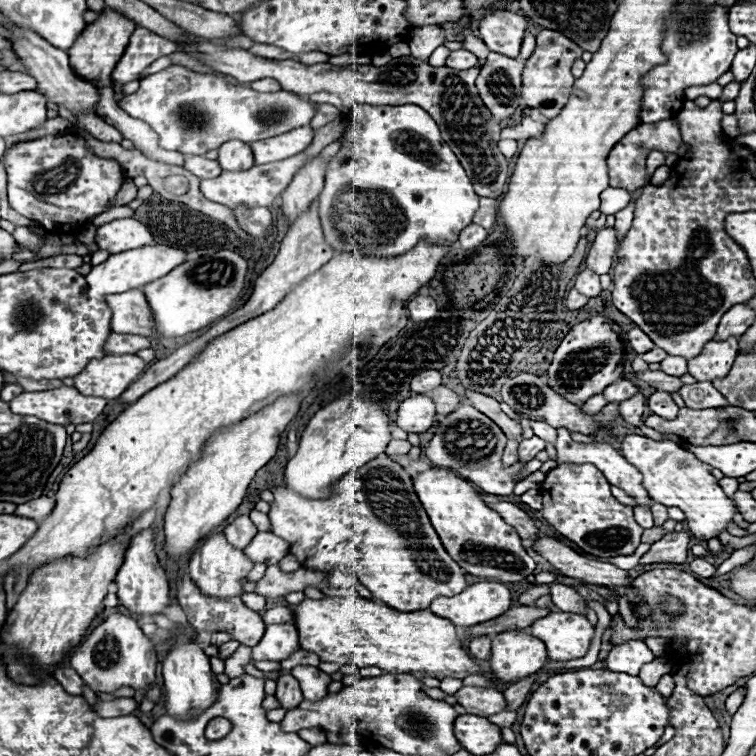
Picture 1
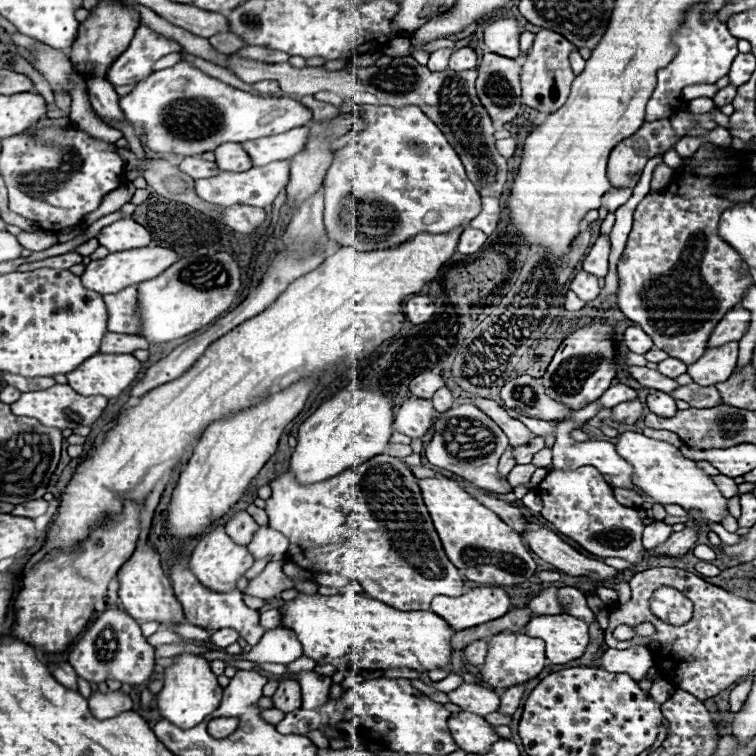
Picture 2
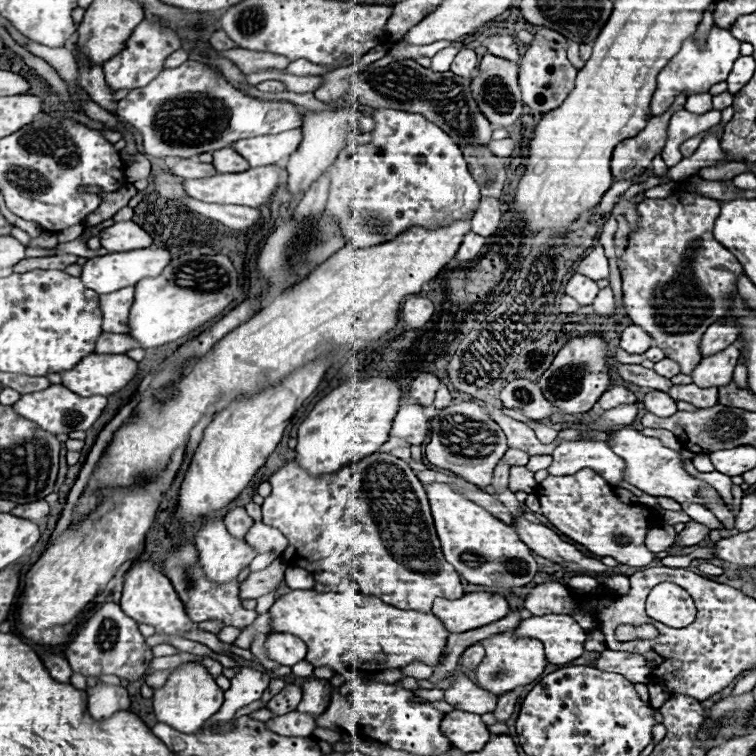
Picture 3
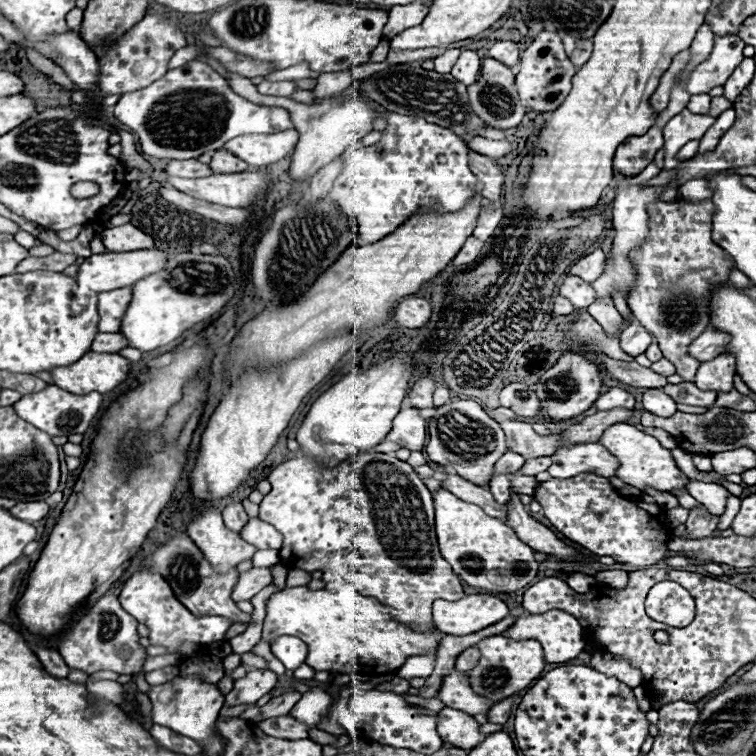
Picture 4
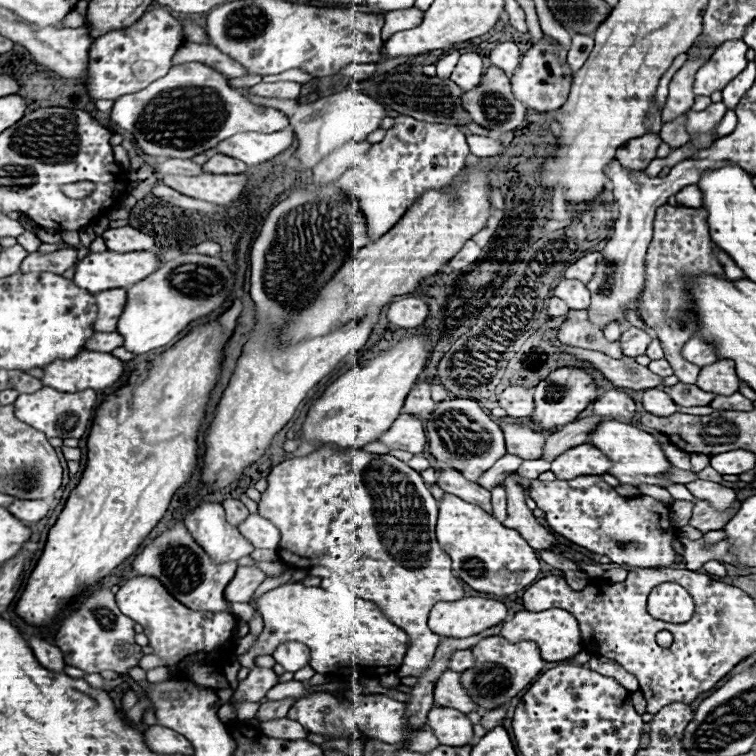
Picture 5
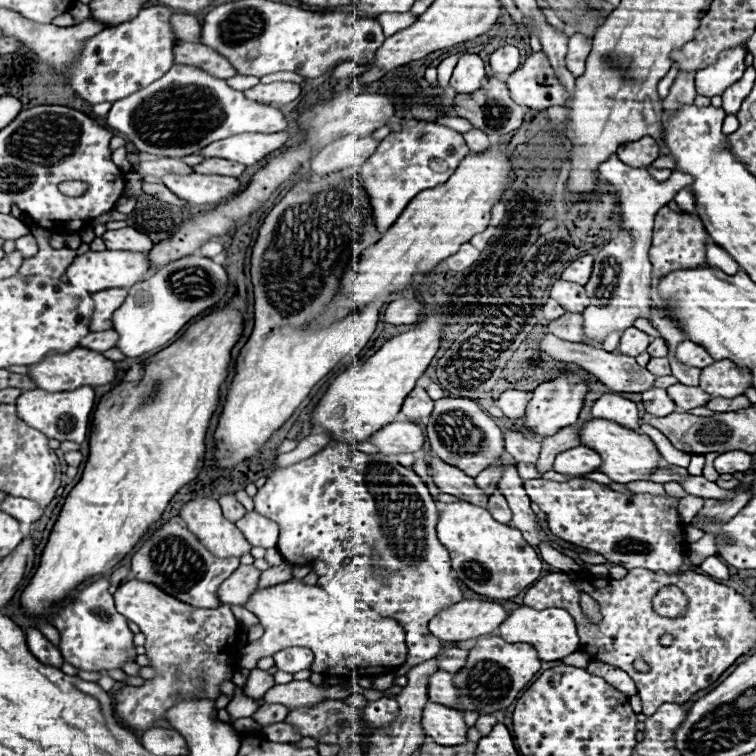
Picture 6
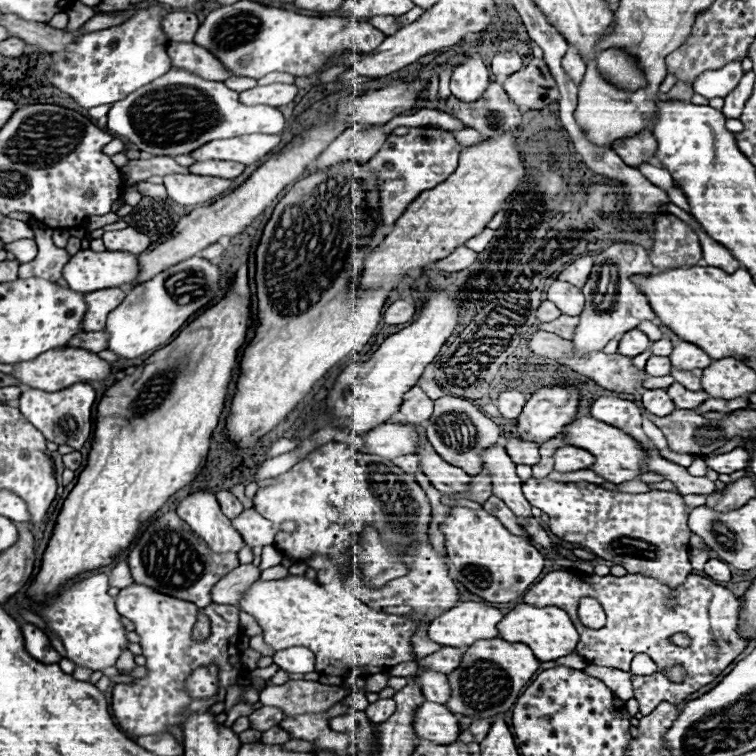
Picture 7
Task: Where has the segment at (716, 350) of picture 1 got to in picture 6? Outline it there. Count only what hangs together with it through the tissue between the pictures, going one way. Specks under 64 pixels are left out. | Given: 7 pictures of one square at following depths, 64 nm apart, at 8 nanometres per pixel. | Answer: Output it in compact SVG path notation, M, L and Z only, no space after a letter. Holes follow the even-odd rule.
M718 360L702 370L700 388L714 398L736 398L752 388L752 374L732 360Z

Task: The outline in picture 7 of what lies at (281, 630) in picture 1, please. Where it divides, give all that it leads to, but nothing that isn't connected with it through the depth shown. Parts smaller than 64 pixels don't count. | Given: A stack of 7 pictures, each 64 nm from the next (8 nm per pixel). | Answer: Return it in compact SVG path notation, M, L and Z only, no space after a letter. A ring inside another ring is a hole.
M294 646L288 650L276 652L274 664L278 664L280 670L294 672L294 674L310 674L316 670L314 668L314 654L302 646Z

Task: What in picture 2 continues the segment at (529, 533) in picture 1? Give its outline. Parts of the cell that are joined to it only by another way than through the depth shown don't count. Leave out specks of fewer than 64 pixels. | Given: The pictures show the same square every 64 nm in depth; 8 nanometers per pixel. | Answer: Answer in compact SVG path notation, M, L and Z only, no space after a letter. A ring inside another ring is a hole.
M474 490L474 498L476 498L480 504L484 504L486 508L490 508L494 514L498 514L498 516L500 516L508 526L512 526L516 532L524 532L524 530L526 530L528 522L526 522L524 514L522 514L522 510L520 510L518 506L510 506L510 504L498 500L496 496L492 496L492 494L488 494L488 492L482 492L482 490Z

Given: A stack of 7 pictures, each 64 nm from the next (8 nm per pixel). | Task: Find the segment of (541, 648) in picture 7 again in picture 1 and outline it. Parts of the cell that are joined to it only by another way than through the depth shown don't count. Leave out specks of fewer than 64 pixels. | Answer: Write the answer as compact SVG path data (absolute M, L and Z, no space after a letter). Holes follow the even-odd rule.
M552 612L546 618L538 618L528 632L546 642L552 662L568 662L588 652L594 626L580 614Z

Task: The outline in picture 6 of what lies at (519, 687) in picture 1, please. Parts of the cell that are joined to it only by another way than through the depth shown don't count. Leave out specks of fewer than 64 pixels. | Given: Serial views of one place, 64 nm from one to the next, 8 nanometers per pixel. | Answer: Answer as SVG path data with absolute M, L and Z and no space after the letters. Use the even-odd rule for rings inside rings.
M486 714L486 716L480 716L480 718L476 720L476 730L480 732L480 736L486 736L498 720L500 720L500 714Z

